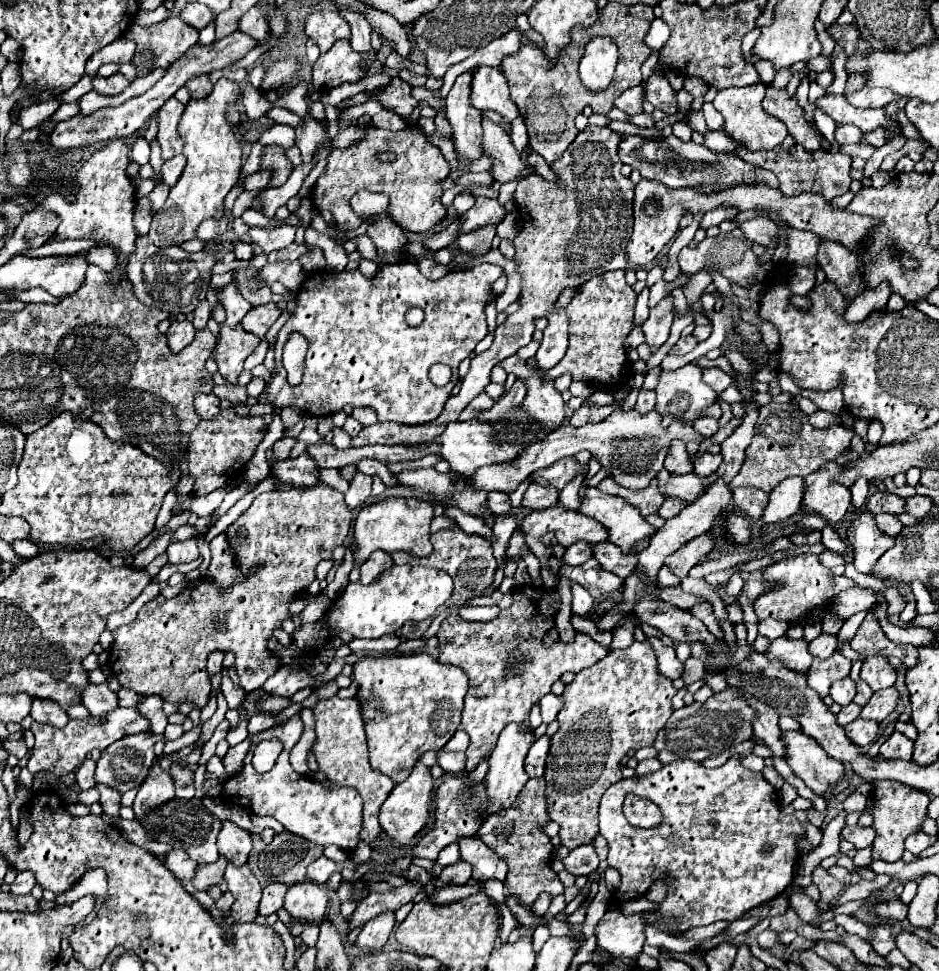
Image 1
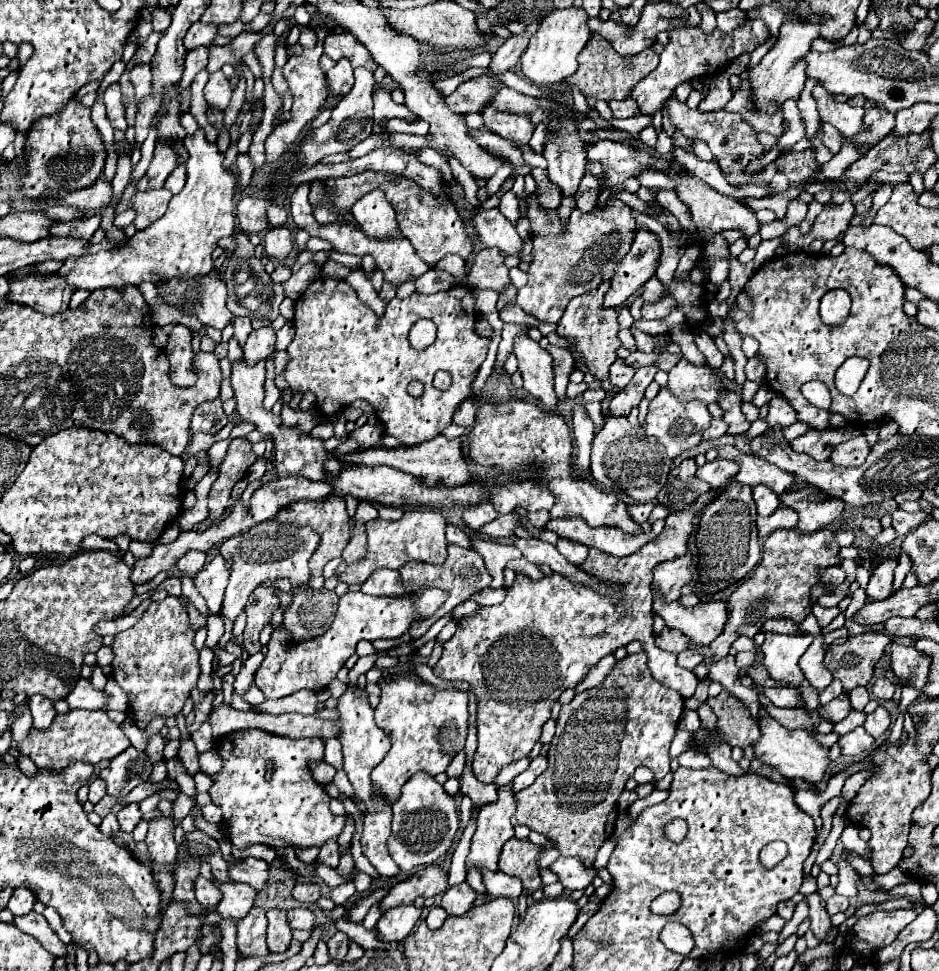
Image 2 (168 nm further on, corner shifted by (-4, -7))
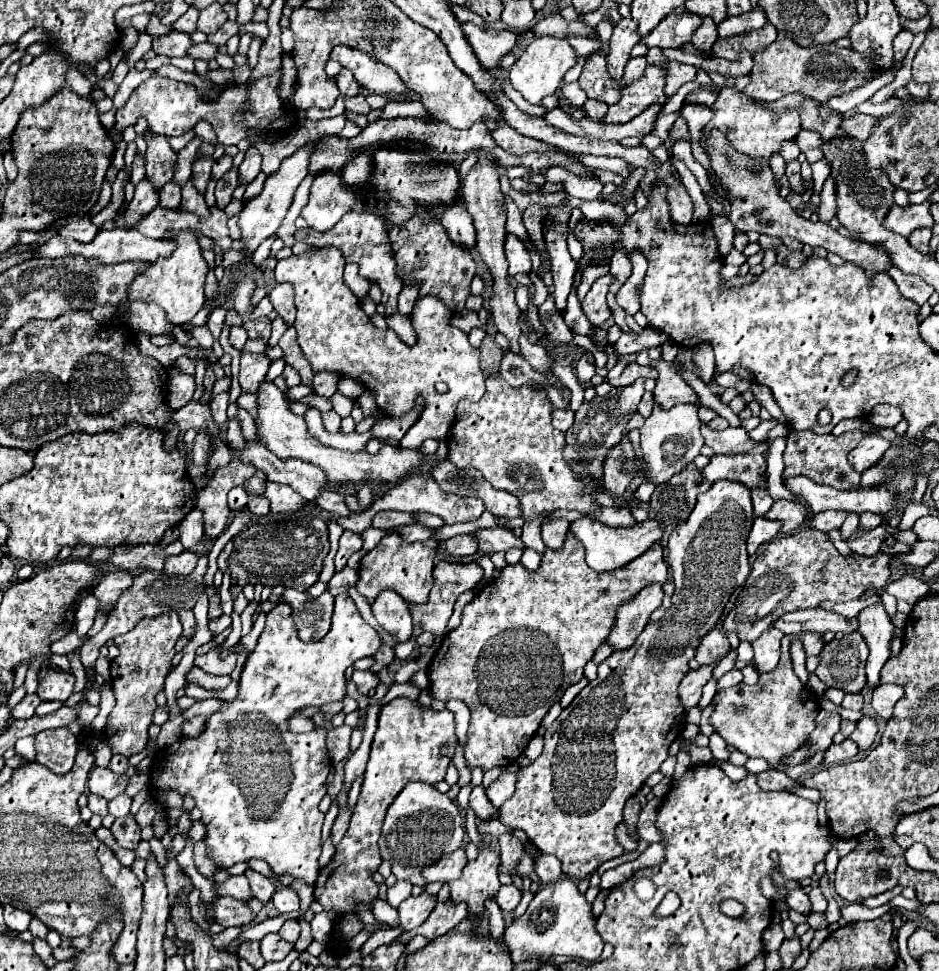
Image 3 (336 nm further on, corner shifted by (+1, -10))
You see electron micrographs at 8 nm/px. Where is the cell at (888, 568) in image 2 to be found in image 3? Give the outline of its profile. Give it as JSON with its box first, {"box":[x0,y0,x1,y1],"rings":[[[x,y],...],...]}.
{"box":[858,604,894,688],"rings":[[[874,604],[858,614],[860,628],[858,632],[866,640],[870,648],[870,656],[866,662],[868,686],[876,688],[880,684],[880,670],[890,658],[890,640],[894,634],[894,626],[882,604]]]}

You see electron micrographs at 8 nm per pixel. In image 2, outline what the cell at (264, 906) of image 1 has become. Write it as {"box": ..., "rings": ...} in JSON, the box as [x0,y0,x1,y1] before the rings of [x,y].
{"box":[267,909,291,953],"rings":[[[269,909],[267,911],[267,945],[269,951],[281,953],[289,947],[291,941],[291,928],[287,923],[287,911],[285,909]]]}

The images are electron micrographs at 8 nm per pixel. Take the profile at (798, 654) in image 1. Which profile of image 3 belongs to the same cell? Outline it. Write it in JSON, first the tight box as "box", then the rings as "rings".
{"box":[752,628,782,674],"rings":[[[768,628],[766,632],[762,632],[760,638],[756,638],[752,642],[754,648],[754,662],[760,668],[760,674],[764,672],[772,672],[780,660],[780,640],[782,640],[782,632],[778,632],[776,628]]]}

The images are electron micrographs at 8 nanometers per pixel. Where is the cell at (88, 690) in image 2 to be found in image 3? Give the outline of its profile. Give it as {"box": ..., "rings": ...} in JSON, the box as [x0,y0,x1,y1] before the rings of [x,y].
{"box":[36,668,74,702],"rings":[[[60,668],[54,672],[38,672],[38,688],[36,694],[40,700],[60,700],[66,702],[74,688],[74,676]]]}

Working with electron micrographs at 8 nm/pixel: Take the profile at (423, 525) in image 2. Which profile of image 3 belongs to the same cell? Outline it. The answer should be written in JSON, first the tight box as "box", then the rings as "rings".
{"box":[356,532,436,604],"rings":[[[396,532],[384,536],[380,540],[380,548],[374,548],[368,552],[358,570],[358,584],[356,590],[366,598],[368,604],[372,604],[378,596],[378,592],[390,588],[396,594],[404,598],[408,604],[426,604],[430,588],[432,588],[432,570],[434,570],[434,552],[436,552],[436,540],[426,540],[426,542],[404,542]]]}

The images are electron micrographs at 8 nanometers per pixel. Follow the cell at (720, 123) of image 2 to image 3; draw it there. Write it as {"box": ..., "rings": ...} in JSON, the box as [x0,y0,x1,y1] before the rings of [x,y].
{"box":[706,130,892,276],"rings":[[[712,130],[710,136],[706,136],[706,142],[708,142],[708,156],[712,160],[712,168],[716,170],[716,176],[718,180],[730,190],[730,206],[732,206],[732,212],[730,212],[730,222],[734,224],[736,230],[740,232],[760,232],[760,234],[768,234],[768,236],[778,236],[778,238],[796,238],[800,240],[802,244],[808,244],[812,248],[816,246],[822,246],[826,248],[828,252],[834,252],[838,256],[842,256],[846,262],[852,262],[856,266],[860,266],[866,276],[876,276],[878,272],[888,272],[892,268],[892,260],[884,254],[884,252],[878,252],[878,248],[866,244],[866,242],[860,242],[860,240],[854,240],[854,238],[846,238],[842,234],[838,234],[830,224],[826,222],[812,222],[812,220],[806,220],[806,218],[798,218],[798,214],[792,210],[792,206],[780,198],[776,186],[774,186],[774,176],[772,176],[772,170],[770,168],[764,168],[762,172],[758,172],[758,176],[754,176],[754,172],[750,172],[746,168],[746,156],[740,156],[738,152],[734,152],[730,148],[730,144],[726,142],[726,136],[722,136],[722,132],[718,130]]]}

